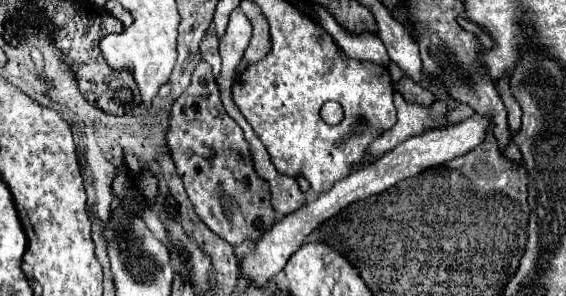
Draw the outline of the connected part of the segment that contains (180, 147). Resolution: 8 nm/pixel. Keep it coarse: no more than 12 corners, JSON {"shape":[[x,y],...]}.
{"shape":[[205,60],[167,146],[197,216],[231,246],[273,226],[269,184]]}

